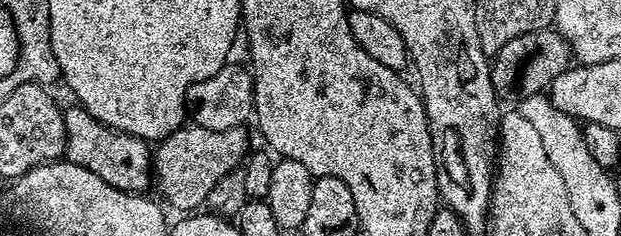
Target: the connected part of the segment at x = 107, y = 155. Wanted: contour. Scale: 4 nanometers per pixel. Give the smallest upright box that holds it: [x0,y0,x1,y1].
[62,106,152,194]

